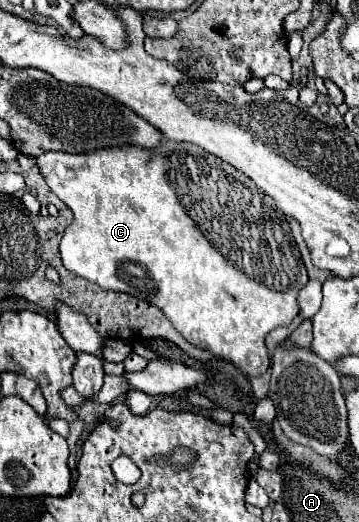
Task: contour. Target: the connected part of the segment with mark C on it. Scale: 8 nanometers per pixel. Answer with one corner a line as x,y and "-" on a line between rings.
168,139
162,141
162,145
154,147
154,149
144,149
138,145
120,145
120,147
104,147
104,149
92,151
92,153
80,153
80,155
48,151
48,153
42,153
36,161
38,161
38,169
44,175
48,187
74,213
74,221
68,225
68,229
64,231
64,237
60,241
60,257
62,257
64,267
70,273
84,277
84,279
100,285
102,289
130,293
134,297
146,299
148,303
160,307
188,343
192,343
196,347
202,345
210,353
232,361
248,377
262,375
268,369
270,361
268,361
264,337
276,327
288,327
292,323
292,319
298,315
296,297
298,297
300,289
308,283
308,273
302,263
300,251
298,251
296,243
292,241
292,233
290,233
290,225
288,225
286,217
282,215
282,211
278,211
274,207
274,201
266,193
258,191
258,187
246,175
242,175
230,163
224,163
216,155
210,155
208,151
204,151
196,145
176,143
176,141
168,141

